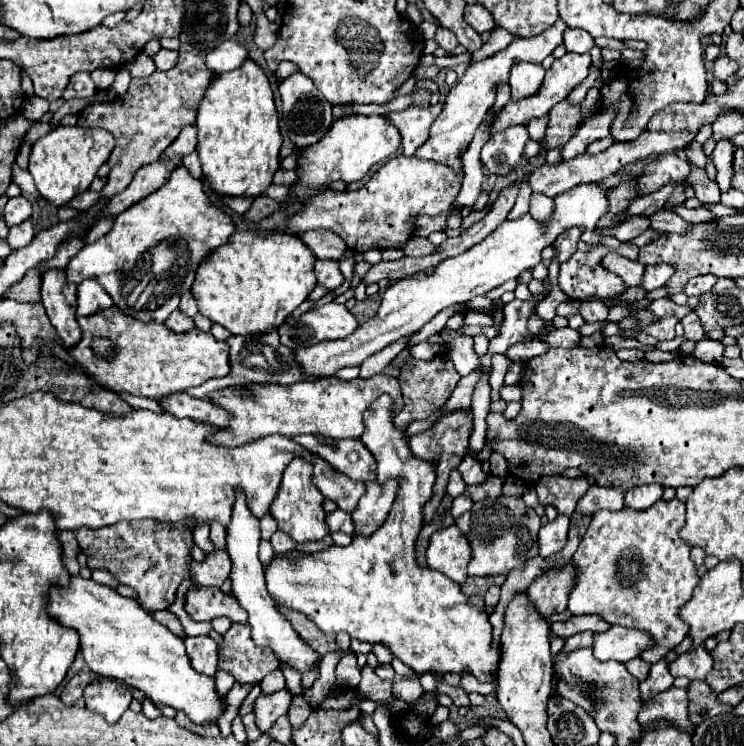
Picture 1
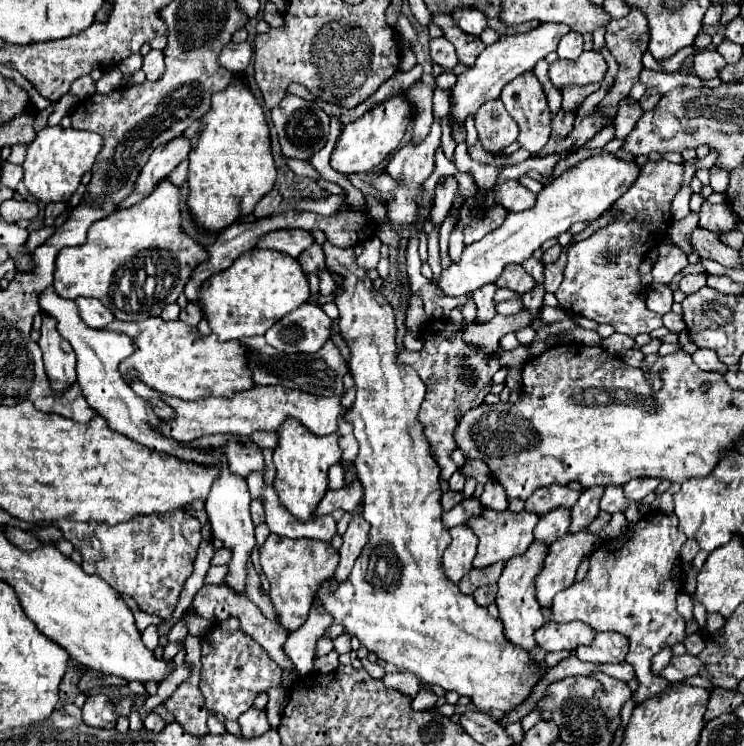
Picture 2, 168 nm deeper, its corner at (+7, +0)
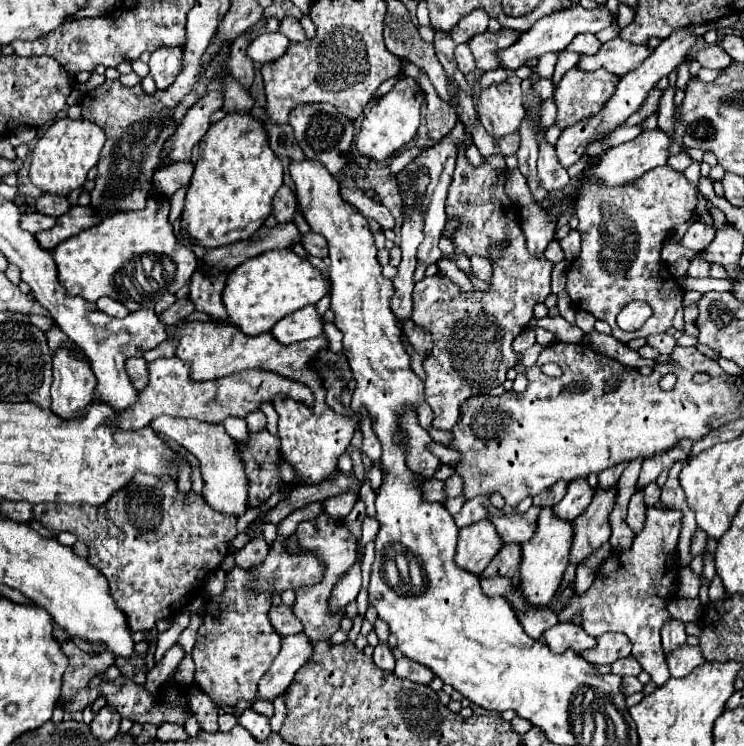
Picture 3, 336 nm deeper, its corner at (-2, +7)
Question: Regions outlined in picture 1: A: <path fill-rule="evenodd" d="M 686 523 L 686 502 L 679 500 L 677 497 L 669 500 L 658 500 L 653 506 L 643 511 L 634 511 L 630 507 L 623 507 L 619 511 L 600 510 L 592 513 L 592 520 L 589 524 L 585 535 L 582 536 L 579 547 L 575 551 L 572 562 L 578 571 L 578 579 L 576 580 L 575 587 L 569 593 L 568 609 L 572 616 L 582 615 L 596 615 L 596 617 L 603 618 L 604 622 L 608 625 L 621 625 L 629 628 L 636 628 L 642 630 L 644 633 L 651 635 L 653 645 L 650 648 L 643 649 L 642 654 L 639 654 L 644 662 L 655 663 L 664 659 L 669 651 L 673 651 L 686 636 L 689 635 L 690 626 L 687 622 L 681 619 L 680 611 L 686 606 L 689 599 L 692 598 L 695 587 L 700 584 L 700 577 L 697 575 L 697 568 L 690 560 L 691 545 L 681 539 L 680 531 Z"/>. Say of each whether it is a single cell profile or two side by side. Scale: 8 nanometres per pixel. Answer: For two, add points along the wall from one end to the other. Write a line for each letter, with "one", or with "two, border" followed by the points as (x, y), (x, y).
A: one

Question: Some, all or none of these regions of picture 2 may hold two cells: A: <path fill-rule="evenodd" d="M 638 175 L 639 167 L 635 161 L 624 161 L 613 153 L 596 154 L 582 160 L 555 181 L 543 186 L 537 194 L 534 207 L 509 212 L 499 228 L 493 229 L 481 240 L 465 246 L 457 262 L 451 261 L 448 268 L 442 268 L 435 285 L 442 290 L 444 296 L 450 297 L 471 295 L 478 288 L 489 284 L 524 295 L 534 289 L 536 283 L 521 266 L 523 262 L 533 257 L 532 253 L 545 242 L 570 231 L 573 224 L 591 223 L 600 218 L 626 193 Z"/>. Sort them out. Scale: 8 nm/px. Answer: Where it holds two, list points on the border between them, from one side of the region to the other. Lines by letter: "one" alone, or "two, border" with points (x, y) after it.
A: two, border (520, 265), (510, 264), (497, 278), (495, 283)

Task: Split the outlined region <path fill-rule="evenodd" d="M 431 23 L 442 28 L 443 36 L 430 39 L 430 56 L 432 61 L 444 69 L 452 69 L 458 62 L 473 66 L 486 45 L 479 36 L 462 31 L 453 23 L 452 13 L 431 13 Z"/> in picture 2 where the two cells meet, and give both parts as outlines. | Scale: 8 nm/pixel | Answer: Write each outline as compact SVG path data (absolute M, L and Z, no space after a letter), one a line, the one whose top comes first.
M431 13L431 23L442 28L443 36L452 42L460 63L465 66L473 66L486 45L479 36L462 31L456 23L453 23L452 13Z
M444 37L430 39L430 56L432 61L444 69L452 69L459 62L452 42Z

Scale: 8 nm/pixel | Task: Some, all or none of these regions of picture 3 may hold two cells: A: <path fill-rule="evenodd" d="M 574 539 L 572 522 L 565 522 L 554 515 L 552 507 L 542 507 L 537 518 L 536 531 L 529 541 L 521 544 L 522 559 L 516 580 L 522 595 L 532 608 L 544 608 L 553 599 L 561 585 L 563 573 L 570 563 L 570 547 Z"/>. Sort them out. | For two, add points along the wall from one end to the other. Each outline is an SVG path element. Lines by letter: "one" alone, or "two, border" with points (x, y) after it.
A: one

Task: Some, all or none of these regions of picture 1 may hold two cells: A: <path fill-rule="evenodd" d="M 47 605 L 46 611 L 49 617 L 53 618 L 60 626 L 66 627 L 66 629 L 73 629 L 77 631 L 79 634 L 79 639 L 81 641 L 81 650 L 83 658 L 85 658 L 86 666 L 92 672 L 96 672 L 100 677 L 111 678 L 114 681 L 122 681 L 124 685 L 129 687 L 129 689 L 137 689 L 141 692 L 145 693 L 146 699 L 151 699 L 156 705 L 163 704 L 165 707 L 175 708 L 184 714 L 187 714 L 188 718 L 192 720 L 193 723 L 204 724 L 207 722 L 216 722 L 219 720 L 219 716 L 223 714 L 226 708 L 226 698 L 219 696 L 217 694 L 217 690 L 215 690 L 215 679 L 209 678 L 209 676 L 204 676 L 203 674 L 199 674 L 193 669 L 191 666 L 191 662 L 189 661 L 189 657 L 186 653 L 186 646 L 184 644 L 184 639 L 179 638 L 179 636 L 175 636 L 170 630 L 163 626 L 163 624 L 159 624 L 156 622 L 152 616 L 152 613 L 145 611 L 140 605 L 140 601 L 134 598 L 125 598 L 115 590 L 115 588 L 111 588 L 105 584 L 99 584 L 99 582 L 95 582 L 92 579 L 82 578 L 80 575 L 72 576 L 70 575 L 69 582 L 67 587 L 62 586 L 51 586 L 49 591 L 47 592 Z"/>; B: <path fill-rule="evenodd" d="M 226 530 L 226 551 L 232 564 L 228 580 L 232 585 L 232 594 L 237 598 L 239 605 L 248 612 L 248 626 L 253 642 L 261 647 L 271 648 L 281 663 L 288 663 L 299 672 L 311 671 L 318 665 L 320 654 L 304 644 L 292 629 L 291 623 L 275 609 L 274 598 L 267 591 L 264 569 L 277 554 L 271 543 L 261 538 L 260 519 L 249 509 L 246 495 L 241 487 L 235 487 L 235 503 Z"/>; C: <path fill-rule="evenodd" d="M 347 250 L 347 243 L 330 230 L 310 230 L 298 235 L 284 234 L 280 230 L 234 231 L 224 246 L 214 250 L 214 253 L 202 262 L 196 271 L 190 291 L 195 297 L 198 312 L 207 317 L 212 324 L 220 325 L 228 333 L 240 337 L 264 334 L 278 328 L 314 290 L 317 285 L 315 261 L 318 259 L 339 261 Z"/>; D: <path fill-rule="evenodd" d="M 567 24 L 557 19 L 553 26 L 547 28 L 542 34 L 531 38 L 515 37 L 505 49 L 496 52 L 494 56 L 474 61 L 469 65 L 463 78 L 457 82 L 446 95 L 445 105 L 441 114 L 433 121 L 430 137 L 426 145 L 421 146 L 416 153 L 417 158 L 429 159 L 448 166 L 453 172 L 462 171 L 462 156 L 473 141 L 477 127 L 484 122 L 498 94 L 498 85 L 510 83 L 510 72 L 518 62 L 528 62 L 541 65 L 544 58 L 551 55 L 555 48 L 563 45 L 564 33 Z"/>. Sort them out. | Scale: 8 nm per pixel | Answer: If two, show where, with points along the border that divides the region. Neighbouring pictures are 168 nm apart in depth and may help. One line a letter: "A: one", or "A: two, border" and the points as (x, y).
A: one
B: two, border (262, 538), (258, 543), (258, 559), (264, 568)
C: two, border (298, 235), (299, 240), (318, 258)
D: one

